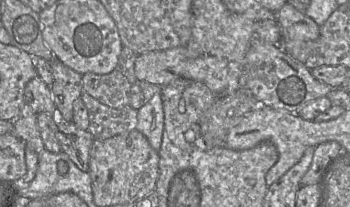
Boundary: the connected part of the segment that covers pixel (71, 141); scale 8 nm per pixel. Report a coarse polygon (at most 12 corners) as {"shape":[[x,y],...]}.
{"shape":[[58,119],[62,151],[83,172],[89,171],[94,137],[73,121]]}

